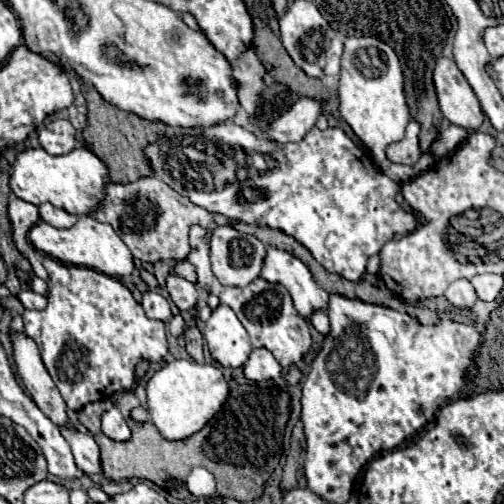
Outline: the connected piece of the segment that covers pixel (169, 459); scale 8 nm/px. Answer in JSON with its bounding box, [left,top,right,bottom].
[78,384,290,502]

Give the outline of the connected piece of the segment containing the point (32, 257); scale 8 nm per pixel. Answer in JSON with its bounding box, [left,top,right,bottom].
[8,194,48,280]

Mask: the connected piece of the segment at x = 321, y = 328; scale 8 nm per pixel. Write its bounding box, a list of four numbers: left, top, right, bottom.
[310,311,328,334]

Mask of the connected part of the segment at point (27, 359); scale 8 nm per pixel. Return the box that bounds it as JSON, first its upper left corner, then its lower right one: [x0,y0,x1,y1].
[8,332,70,424]

